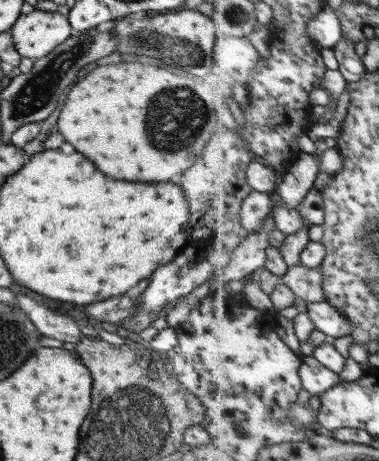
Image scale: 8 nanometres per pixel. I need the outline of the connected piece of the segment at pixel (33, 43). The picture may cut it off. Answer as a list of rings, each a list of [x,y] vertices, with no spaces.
[[[38,9],[21,14],[11,26],[11,40],[17,54],[33,60],[51,52],[70,35],[65,16]]]

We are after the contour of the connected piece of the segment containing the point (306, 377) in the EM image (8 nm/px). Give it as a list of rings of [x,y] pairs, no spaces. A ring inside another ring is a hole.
[[[303,356],[302,361],[300,375],[302,376],[304,389],[311,395],[320,397],[324,392],[341,382],[339,373],[329,370],[315,357]]]

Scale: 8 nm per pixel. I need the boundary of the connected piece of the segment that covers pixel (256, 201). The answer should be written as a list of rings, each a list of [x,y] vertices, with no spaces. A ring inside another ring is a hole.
[[[257,190],[244,199],[241,210],[241,234],[251,234],[263,229],[267,215],[271,213],[274,195]]]

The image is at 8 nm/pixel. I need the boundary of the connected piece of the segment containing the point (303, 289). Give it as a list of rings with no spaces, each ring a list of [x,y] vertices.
[[[303,264],[290,266],[281,281],[307,304],[327,301],[322,267],[309,268]]]

